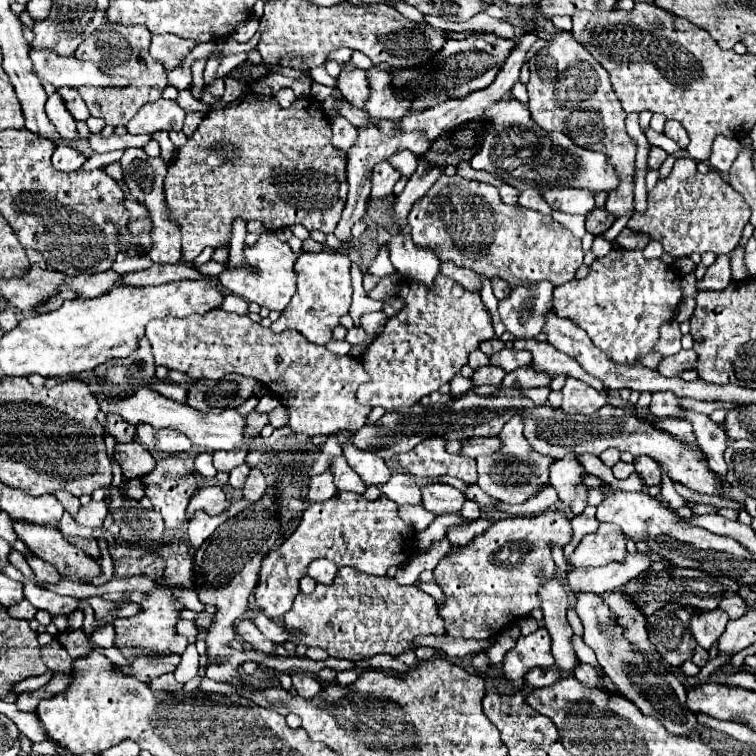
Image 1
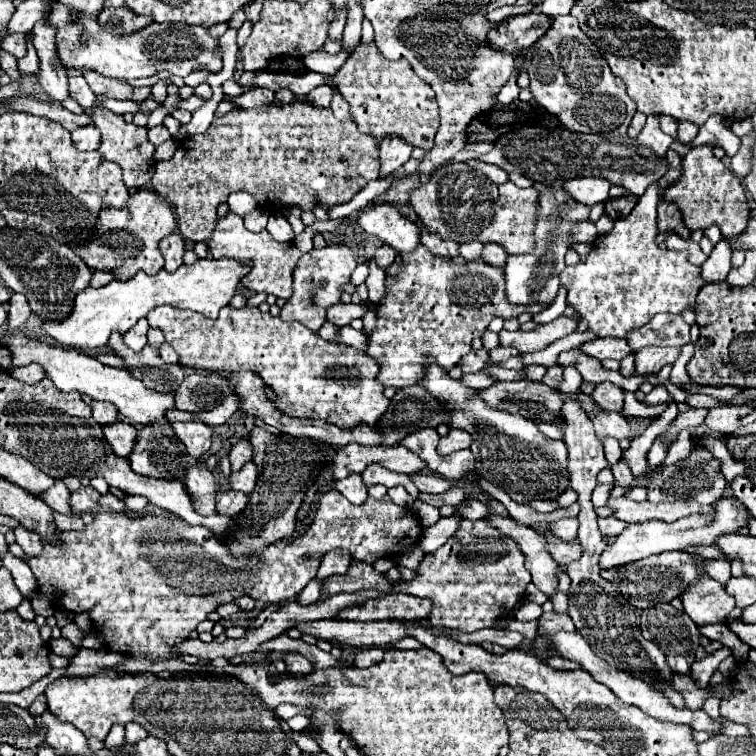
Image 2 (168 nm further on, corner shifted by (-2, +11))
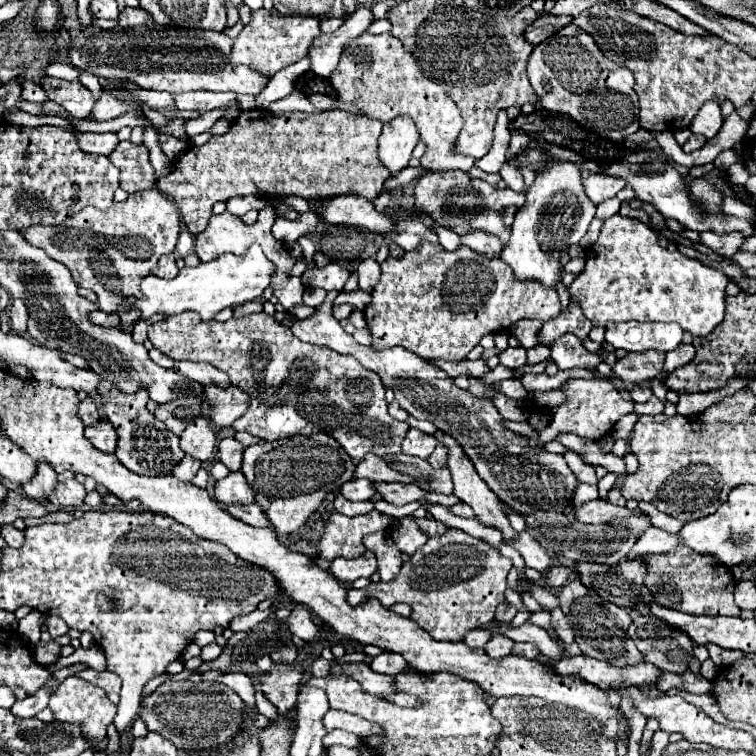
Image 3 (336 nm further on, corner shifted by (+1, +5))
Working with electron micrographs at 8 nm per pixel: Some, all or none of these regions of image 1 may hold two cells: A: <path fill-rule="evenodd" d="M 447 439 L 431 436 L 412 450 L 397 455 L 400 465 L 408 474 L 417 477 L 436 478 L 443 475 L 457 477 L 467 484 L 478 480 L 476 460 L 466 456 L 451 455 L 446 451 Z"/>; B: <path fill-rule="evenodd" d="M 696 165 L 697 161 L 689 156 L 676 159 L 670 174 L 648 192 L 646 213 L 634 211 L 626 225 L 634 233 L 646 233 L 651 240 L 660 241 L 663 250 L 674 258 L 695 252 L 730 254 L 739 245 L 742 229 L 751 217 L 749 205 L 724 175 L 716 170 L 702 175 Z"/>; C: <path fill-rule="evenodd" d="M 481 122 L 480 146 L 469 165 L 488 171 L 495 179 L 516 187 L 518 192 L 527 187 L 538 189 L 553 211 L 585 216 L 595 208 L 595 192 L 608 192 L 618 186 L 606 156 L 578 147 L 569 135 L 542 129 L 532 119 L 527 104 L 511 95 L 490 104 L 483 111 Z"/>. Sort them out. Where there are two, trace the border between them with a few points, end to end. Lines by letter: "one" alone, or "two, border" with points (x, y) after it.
A: one
B: one
C: two, border (542, 192), (554, 186), (581, 187), (594, 192)

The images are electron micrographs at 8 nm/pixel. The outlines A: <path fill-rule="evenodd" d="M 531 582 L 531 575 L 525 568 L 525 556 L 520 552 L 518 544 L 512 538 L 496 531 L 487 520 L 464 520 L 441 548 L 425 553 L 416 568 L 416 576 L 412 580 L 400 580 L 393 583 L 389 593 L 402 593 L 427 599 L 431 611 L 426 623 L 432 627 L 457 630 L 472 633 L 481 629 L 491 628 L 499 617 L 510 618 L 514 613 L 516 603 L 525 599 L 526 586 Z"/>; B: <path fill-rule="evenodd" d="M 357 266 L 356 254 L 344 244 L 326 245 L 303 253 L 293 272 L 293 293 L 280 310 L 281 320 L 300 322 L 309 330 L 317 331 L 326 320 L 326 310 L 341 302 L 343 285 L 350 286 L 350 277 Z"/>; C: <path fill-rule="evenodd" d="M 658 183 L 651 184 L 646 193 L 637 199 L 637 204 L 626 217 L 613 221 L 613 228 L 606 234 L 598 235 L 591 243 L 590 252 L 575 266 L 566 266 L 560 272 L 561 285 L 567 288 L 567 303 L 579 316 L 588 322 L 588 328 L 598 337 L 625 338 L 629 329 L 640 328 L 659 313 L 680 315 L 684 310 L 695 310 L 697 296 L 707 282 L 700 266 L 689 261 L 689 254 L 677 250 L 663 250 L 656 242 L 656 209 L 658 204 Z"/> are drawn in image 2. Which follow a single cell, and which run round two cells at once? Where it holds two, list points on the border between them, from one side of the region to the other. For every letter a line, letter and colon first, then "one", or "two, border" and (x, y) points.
A: one
B: one
C: one

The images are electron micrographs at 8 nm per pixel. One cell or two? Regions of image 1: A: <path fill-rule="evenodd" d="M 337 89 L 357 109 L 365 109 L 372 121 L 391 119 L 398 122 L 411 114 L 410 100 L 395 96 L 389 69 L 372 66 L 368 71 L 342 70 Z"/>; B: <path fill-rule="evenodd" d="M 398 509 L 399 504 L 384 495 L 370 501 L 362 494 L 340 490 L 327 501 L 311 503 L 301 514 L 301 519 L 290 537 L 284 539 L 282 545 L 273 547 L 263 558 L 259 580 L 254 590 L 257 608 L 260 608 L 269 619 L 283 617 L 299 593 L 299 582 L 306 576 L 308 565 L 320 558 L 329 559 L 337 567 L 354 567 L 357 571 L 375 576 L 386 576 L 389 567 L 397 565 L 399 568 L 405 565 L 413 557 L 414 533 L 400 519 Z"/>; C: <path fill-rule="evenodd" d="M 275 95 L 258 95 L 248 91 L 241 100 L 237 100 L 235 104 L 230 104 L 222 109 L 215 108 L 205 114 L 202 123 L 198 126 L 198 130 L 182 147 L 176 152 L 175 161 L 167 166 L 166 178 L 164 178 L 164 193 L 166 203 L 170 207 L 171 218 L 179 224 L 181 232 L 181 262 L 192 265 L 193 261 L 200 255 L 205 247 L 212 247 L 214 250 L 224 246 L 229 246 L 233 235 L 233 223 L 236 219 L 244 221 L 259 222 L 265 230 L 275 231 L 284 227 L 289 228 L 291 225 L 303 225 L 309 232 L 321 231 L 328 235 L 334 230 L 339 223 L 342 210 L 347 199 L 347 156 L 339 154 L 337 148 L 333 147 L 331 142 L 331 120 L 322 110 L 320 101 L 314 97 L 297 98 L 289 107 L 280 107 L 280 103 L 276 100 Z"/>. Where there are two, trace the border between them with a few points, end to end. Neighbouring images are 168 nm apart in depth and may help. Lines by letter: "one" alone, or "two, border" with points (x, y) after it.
A: two, border (367, 71), (369, 95), (365, 102), (365, 108)
B: one
C: one

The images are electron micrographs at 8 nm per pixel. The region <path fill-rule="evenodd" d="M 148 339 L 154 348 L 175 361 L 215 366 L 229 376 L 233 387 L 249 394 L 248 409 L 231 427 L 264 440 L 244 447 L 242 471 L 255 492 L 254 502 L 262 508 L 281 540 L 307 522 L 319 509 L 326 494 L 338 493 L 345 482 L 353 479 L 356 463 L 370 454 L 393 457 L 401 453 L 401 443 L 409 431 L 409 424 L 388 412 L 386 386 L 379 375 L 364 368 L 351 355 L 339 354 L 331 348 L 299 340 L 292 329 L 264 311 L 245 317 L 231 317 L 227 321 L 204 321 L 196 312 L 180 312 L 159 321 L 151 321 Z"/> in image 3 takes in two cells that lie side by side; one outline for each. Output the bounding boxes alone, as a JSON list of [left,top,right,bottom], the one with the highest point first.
[[148,311,409,463],[242,432,356,540]]

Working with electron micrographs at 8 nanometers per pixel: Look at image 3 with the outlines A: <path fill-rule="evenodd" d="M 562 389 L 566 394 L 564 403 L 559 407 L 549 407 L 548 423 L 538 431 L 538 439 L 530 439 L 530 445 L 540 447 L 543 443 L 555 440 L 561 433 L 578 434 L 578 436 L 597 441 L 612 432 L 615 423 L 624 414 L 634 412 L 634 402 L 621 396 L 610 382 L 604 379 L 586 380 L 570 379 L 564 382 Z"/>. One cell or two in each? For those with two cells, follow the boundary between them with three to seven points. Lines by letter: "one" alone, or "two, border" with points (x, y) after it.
A: one

